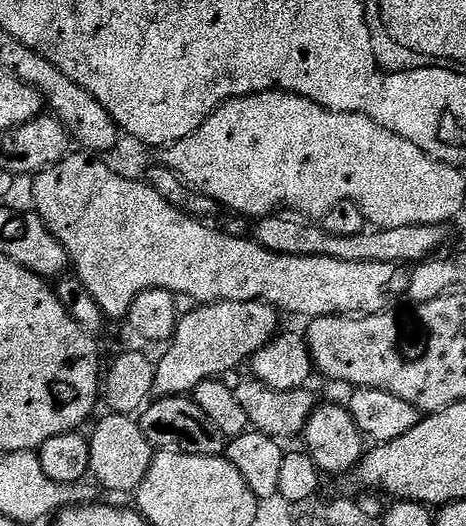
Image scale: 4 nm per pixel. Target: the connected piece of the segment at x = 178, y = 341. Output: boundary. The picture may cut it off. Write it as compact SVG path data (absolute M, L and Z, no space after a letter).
M210 302L197 305L196 310L183 315L176 330L163 347L164 355L155 363L156 379L153 391L162 398L191 395L198 384L211 378L228 376L235 366L249 361L275 338L278 311L266 302Z

